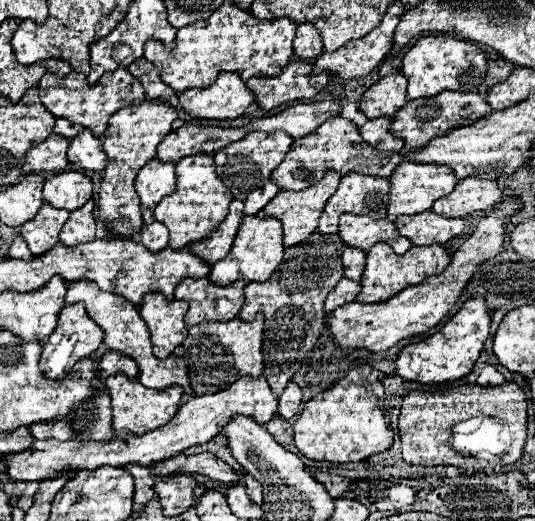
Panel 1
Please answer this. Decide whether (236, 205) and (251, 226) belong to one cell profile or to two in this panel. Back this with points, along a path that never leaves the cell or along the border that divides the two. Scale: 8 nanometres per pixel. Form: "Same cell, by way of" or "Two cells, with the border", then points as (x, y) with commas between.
Two cells, with the border (212, 266), (230, 252), (234, 237), (236, 237), (240, 223), (242, 223), (245, 215)

